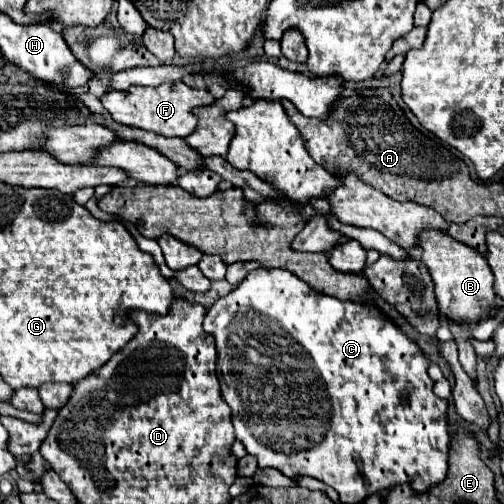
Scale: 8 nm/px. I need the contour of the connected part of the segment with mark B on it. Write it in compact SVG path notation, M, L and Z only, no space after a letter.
M435 229L431 233L423 233L419 247L423 249L421 261L427 265L435 281L435 297L437 297L441 317L473 327L481 319L491 315L491 311L497 307L495 293L493 293L493 273L487 265L487 259L481 253L475 253L475 249Z

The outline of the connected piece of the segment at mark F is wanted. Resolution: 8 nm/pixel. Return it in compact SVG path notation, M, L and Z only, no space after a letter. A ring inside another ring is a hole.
M183 81L163 83L159 87L131 85L127 91L107 91L101 97L101 103L111 113L113 121L129 127L147 129L163 137L183 137L183 139L195 131L197 117L193 115L193 109L201 105L211 105L213 101L215 97L207 89L193 89Z

